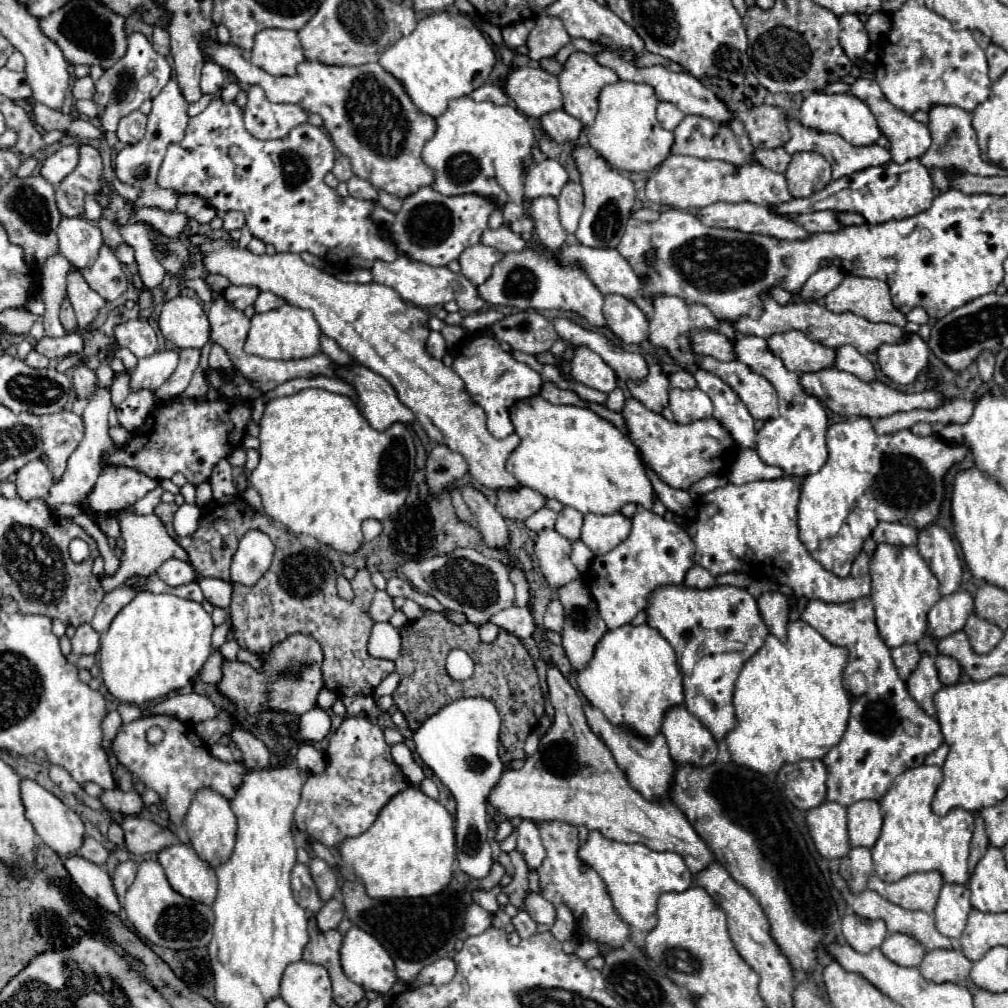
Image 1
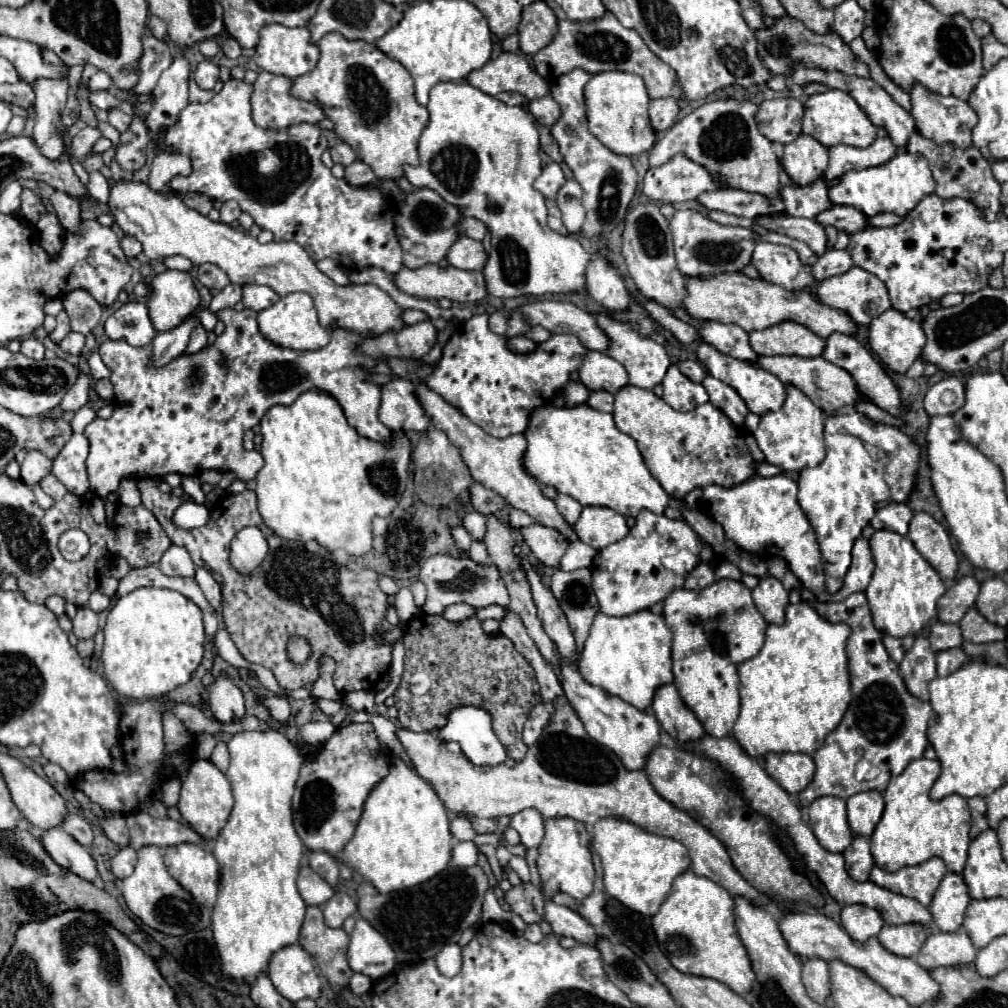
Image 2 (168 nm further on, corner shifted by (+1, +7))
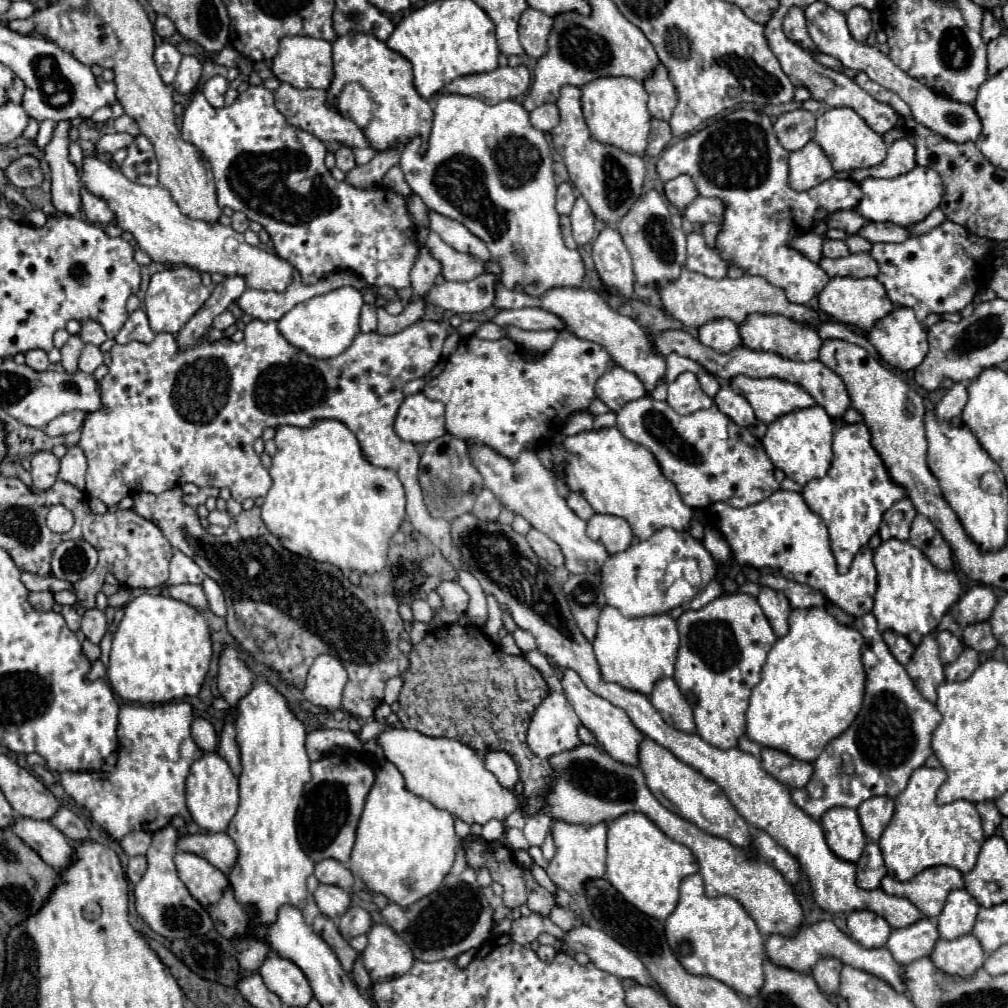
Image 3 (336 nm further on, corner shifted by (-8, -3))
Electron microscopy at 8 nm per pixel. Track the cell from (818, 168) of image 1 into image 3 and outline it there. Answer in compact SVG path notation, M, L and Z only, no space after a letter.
M815 141L789 155L789 187L795 191L807 191L833 175L831 161Z

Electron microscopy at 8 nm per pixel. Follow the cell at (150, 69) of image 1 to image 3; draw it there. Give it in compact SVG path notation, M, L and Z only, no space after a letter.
M163 43L155 49L155 65L159 69L163 83L171 85L175 81L179 63L181 63L181 53L171 43Z

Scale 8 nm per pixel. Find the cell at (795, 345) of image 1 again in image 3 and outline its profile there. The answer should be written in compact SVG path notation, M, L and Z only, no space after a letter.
M751 313L743 323L739 323L739 335L745 347L755 351L773 351L785 359L811 361L819 357L819 349L821 349L821 339L813 327L809 327L807 323L797 323L783 315Z

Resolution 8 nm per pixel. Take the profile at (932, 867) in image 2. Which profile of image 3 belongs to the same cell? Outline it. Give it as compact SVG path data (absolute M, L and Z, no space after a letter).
M929 867L909 881L883 877L881 889L889 895L909 899L923 917L937 917L945 905L949 891L963 887L963 875L955 867Z

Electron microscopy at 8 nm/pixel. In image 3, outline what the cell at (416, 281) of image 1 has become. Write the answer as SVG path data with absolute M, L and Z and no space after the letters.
M479 275L465 283L445 281L441 285L433 285L433 289L425 295L425 299L441 309L449 309L457 315L461 313L479 313L493 305L495 299L495 277Z

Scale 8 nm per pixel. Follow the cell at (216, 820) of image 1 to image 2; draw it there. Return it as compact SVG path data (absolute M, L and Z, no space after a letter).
M198 759L192 763L188 779L184 781L182 789L180 789L180 801L178 801L178 809L182 819L206 841L218 837L218 833L222 831L222 825L226 825L228 817L230 817L230 809L234 807L234 797L230 791L230 785L224 777L224 773L220 769L216 769L214 763Z

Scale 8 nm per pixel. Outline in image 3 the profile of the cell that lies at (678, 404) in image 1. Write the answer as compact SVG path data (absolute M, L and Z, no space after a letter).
M681 373L667 387L667 403L681 415L691 415L699 409L709 409L713 399L709 399L699 387L695 373Z

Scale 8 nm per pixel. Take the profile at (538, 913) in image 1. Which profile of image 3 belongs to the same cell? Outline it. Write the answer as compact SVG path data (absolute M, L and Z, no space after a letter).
M575 925L569 933L565 933L565 943L573 953L585 953L589 959L603 971L617 975L619 979L631 979L645 987L657 987L657 983L649 977L647 967L641 963L641 959L605 935L601 929L595 927L583 927Z

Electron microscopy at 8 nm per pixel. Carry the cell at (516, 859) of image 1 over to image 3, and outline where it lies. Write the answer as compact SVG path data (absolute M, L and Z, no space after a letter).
M531 913L529 917L515 919L511 923L511 933L509 935L511 935L513 941L517 941L521 945L529 945L543 931L553 935L553 937L557 937L559 941L563 941L563 931L549 917L543 917L543 915L537 915L537 913Z

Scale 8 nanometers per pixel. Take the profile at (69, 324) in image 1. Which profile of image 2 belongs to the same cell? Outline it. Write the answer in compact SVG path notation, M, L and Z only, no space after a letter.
M60 311L56 319L58 319L58 325L56 325L56 329L50 333L50 339L52 339L54 343L62 341L62 339L70 333L70 319L66 317L66 311Z

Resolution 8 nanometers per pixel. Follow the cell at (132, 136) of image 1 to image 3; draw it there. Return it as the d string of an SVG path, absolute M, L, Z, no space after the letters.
M121 115L119 119L115 119L115 131L119 133L131 133L131 135L139 135L139 127L135 123L135 119L131 119L129 115Z

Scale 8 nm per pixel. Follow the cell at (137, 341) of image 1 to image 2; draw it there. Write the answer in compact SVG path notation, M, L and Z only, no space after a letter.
M142 301L124 303L106 319L104 329L110 339L126 341L134 347L150 345L156 335L156 329L148 315L148 307Z

